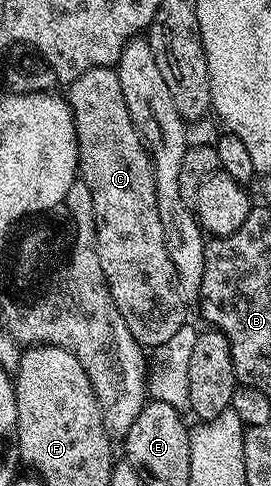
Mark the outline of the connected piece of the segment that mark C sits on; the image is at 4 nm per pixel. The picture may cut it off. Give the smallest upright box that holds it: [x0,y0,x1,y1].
[66,66,186,347]

